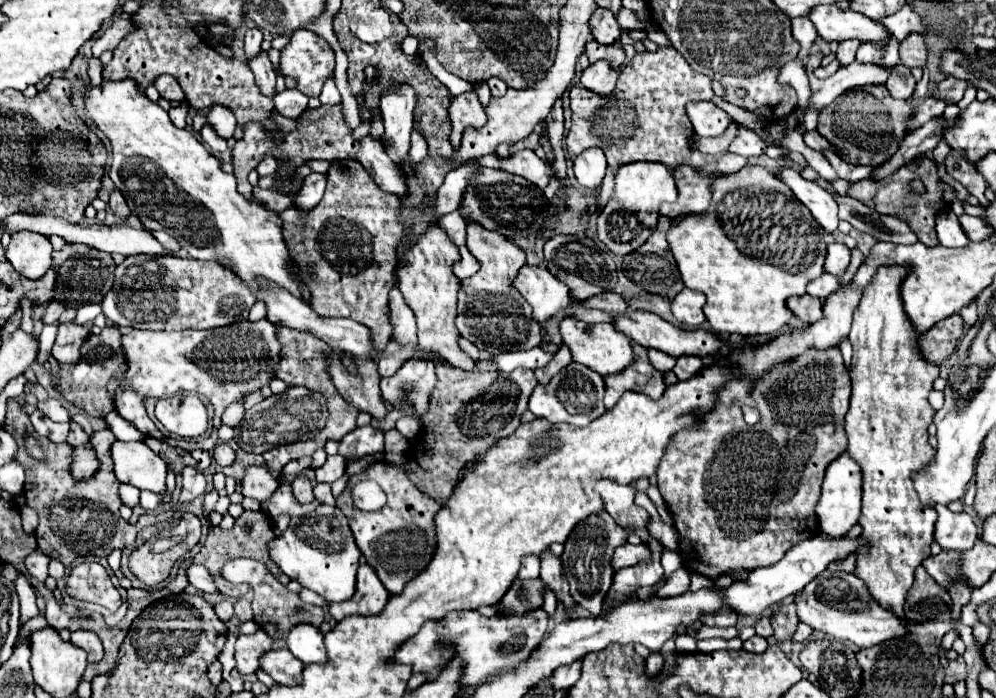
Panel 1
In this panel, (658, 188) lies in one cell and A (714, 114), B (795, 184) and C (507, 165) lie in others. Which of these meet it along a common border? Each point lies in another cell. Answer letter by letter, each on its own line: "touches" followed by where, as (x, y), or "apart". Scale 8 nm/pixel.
A: apart
B: apart
C: apart

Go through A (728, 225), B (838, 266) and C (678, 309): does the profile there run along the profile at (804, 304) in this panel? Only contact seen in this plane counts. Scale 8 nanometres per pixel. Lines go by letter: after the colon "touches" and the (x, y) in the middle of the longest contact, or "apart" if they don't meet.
A: touches (786, 303)
B: apart
C: apart

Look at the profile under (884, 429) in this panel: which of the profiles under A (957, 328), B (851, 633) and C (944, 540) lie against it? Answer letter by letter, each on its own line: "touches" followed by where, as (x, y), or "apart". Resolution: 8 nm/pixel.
A: touches (922, 355)
B: touches (875, 600)
C: touches (934, 523)

